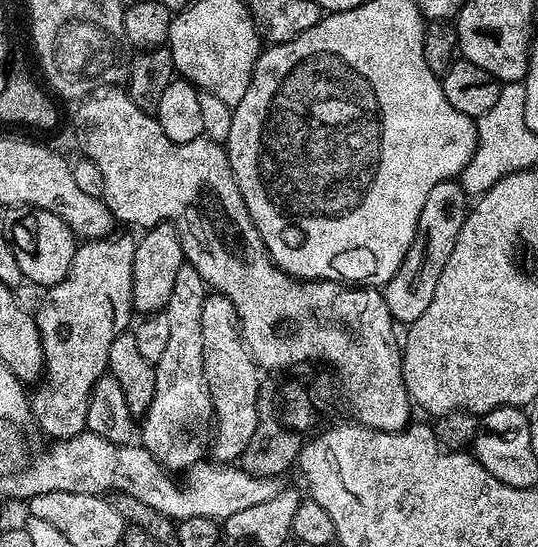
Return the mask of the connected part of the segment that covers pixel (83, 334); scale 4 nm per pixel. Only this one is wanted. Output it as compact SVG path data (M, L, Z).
M118 233L80 242L75 249L73 265L69 265L69 273L65 273L61 281L42 292L43 300L39 303L39 311L34 312L34 317L43 350L45 380L47 379L47 384L39 391L40 397L43 398L44 424L50 425L54 419L67 419L67 423L71 423L71 431L75 434L86 428L89 397L93 393L93 385L97 385L97 381L107 371L109 345L113 345L117 336L124 334L132 322L131 274L136 242L134 234L131 236Z

